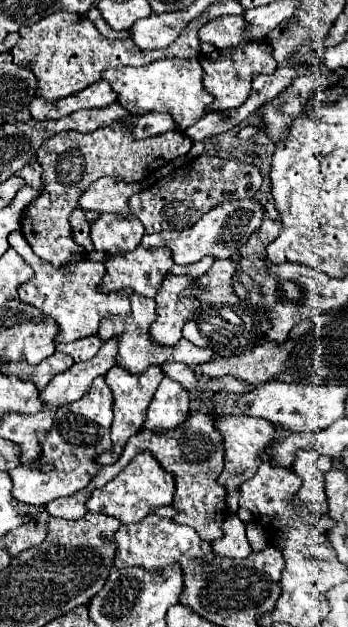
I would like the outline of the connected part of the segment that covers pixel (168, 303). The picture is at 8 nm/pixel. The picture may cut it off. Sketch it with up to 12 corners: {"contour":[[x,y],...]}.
{"contour":[[166,275],[150,339],[176,345],[198,301],[182,297],[194,279]]}

